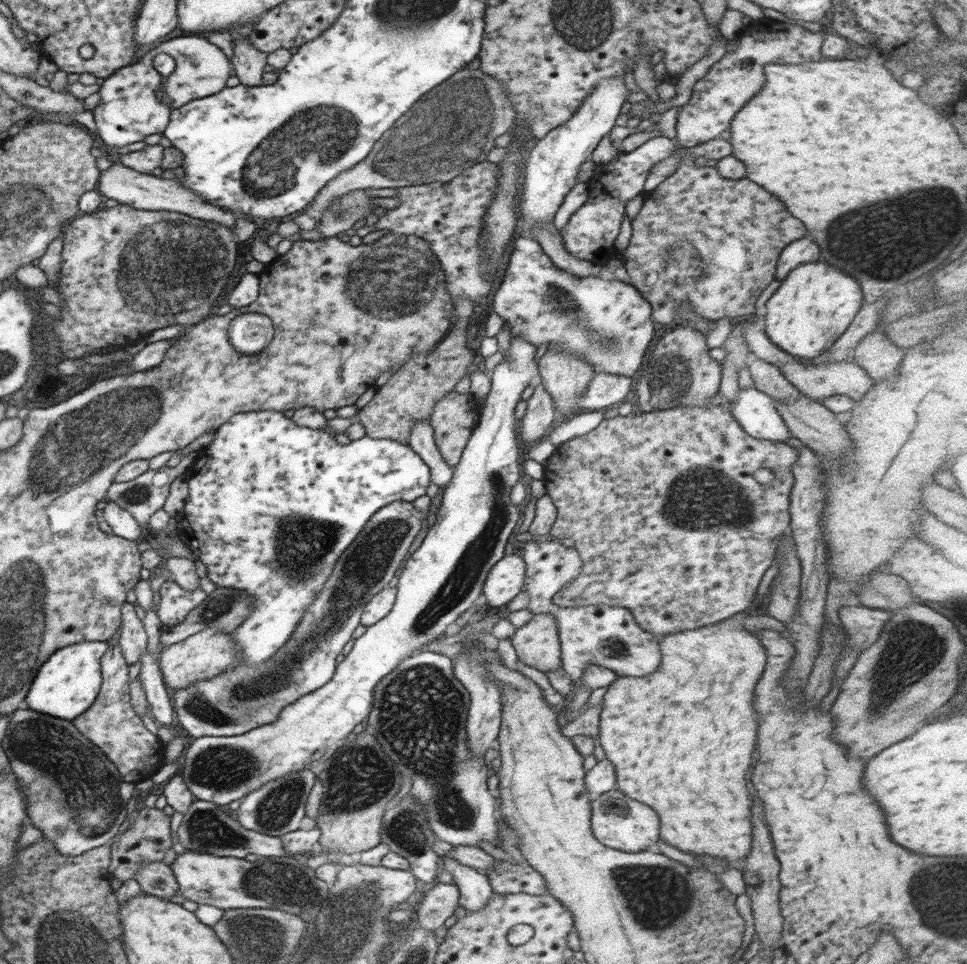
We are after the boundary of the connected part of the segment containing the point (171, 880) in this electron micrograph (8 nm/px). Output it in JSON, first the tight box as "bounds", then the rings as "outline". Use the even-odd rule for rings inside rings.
{"bounds":[135,861,179,898],"outline":[[[163,861],[142,863],[135,879],[144,893],[166,898],[178,894],[179,884],[173,870]]]}

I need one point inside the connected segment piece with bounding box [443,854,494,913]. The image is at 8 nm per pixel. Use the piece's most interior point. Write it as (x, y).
(475, 891)

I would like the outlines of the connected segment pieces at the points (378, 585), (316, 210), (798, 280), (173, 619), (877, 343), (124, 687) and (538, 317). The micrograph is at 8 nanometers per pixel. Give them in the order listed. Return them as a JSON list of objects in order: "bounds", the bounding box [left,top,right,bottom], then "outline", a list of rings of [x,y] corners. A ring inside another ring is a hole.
[{"bounds":[173,501,428,740],"outline":[[[398,501],[383,506],[372,515],[356,540],[340,556],[329,580],[326,581],[313,604],[307,608],[307,613],[292,633],[291,639],[272,658],[255,666],[246,665],[246,668],[244,660],[240,660],[208,680],[195,682],[188,688],[179,688],[173,697],[174,709],[187,740],[202,736],[239,735],[270,724],[278,718],[279,712],[286,706],[324,686],[336,670],[336,656],[342,654],[342,648],[352,638],[352,632],[360,626],[364,606],[372,596],[388,587],[388,582],[400,568],[402,560],[406,559],[406,554],[417,545],[428,526],[428,515],[417,510],[410,502]]]},{"bounds":[302,153,406,219],"outline":[[[372,153],[356,166],[349,168],[347,172],[341,172],[334,180],[328,182],[323,189],[319,190],[314,200],[303,209],[302,214],[310,216],[312,219],[320,219],[324,211],[331,207],[330,202],[333,202],[339,196],[346,196],[353,190],[406,186],[404,180],[400,180],[400,182],[396,182],[396,180],[378,180],[380,174],[374,170],[374,162],[368,162],[370,156],[372,156]]]},{"bounds":[764,260,863,359],"outline":[[[824,260],[807,262],[791,270],[766,302],[764,332],[783,351],[805,359],[827,351],[850,326],[863,304],[861,284]]]},{"bounds":[157,580,209,626],"outline":[[[172,580],[165,581],[157,595],[157,615],[162,624],[176,626],[209,594],[202,589],[186,590]]]},{"bounds":[855,331,905,380],"outline":[[[882,331],[868,333],[855,347],[855,361],[876,380],[897,376],[905,349],[890,341]]]},{"bounds":[72,645,165,786],"outline":[[[120,645],[110,646],[101,658],[102,684],[98,697],[84,714],[72,720],[72,724],[105,752],[105,756],[116,765],[123,781],[132,786],[151,778],[156,770],[164,766],[165,745],[144,727],[141,717],[134,712],[129,694],[128,667]]]},{"bounds":[492,236,658,377],"outline":[[[520,236],[512,242],[512,252],[510,252],[510,260],[508,260],[508,268],[494,294],[494,302],[492,304],[492,310],[494,313],[501,316],[506,323],[511,327],[512,337],[514,335],[524,337],[528,342],[531,342],[536,348],[540,344],[546,344],[548,349],[558,349],[559,351],[568,351],[574,353],[579,357],[582,357],[586,362],[589,362],[593,366],[593,370],[596,373],[608,373],[613,375],[624,375],[631,377],[636,374],[638,368],[642,364],[646,349],[650,344],[652,338],[654,338],[654,332],[658,328],[658,324],[651,317],[652,307],[651,304],[645,299],[641,292],[631,283],[626,284],[621,280],[612,279],[611,281],[604,280],[597,276],[574,276],[565,270],[558,268],[551,258],[543,251],[540,243],[530,236]]]}]

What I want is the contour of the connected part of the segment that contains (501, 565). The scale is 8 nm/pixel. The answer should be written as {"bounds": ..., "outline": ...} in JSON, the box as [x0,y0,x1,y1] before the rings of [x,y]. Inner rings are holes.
{"bounds":[483,552,526,609],"outline":[[[519,552],[504,556],[496,562],[487,574],[483,586],[487,604],[504,609],[512,598],[522,591],[526,569],[526,563]]]}

